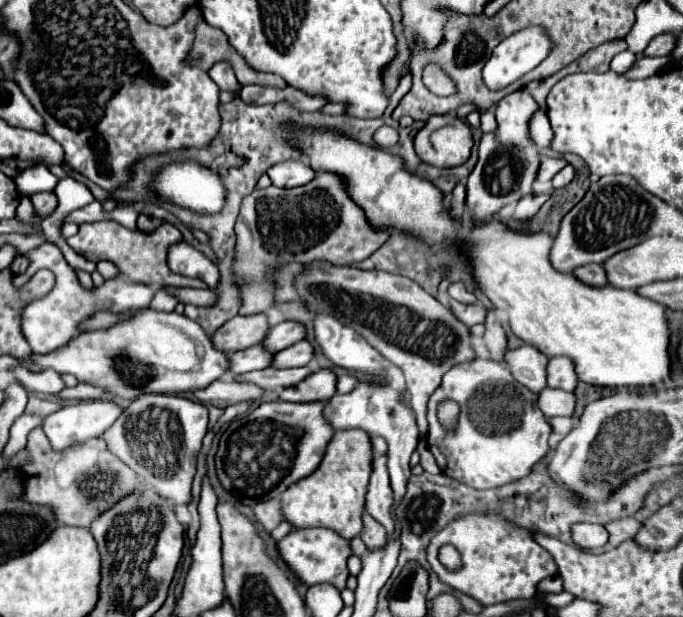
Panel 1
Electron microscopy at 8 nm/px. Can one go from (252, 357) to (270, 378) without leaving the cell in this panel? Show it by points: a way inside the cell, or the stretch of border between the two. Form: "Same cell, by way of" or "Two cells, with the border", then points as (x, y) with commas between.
Two cells, with the border (233, 377), (242, 376), (246, 373), (251, 373), (257, 370), (267, 369), (270, 366)

